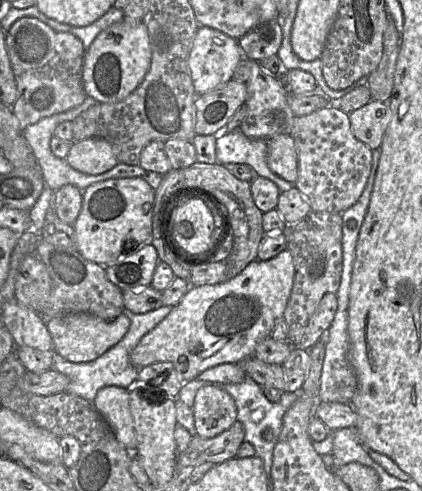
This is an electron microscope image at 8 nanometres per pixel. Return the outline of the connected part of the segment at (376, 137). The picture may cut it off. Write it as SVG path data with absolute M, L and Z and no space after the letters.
M370 100L349 114L353 135L369 149L378 149L391 120L387 102Z

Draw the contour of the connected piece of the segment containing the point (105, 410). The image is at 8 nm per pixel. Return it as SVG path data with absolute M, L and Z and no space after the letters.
M118 386L98 390L93 406L107 421L117 440L129 451L136 449L136 433L129 407L129 392Z

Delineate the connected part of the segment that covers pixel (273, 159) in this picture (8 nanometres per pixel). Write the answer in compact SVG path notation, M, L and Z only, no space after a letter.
M279 134L267 141L267 163L272 172L295 183L298 178L298 156L293 138Z

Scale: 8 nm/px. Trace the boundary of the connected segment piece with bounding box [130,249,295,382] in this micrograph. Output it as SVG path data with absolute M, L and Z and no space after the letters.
M288 249L269 260L255 259L232 279L214 284L190 286L180 302L150 332L145 334L130 354L136 368L157 362L170 362L184 382L196 379L206 369L224 363L237 364L252 357L258 343L270 336L277 319L283 316L295 275L294 260Z

